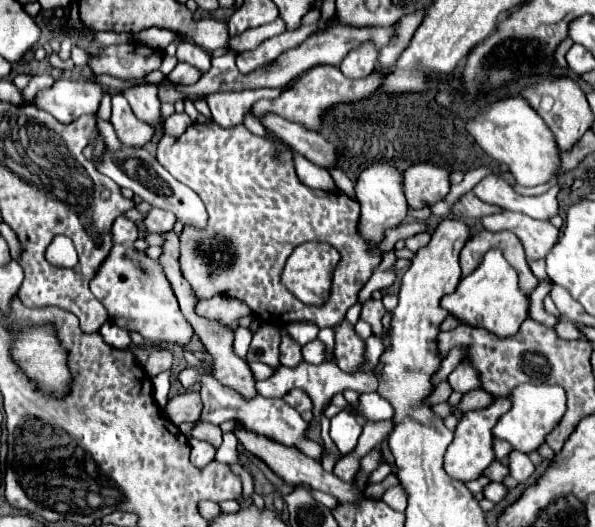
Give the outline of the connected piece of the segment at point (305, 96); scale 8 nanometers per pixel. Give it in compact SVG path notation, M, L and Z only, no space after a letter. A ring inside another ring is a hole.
M320 64L316 68L312 68L310 72L306 72L300 80L296 80L282 96L278 96L276 100L260 100L254 104L254 112L260 116L264 116L266 112L276 112L286 120L298 122L308 130L316 130L320 128L320 116L332 106L332 104L340 104L340 102L356 102L362 100L364 96L368 96L372 90L376 90L380 86L380 76L378 74L370 74L368 78L362 80L350 80L344 78L342 72L336 66L328 66L328 64Z

